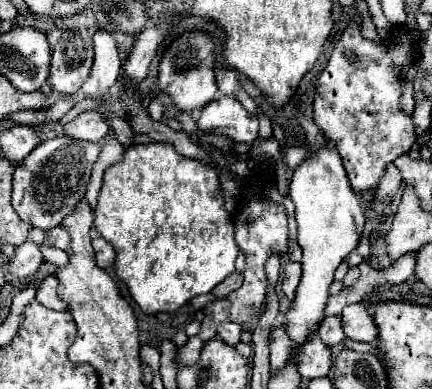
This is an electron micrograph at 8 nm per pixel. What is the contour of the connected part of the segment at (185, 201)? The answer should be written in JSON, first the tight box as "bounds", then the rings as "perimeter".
{"bounds":[95,143,239,313],"perimeter":[[[141,143],[125,149],[123,159],[105,169],[99,201],[95,207],[97,233],[107,239],[115,253],[115,273],[127,285],[131,297],[143,313],[175,313],[191,297],[211,293],[235,269],[239,249],[233,239],[233,221],[225,211],[221,181],[217,171],[197,159],[187,159],[171,143]]]}

